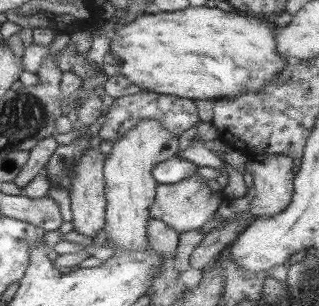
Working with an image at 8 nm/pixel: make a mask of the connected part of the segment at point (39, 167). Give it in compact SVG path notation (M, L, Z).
M50 136L41 141L33 150L31 160L26 164L23 173L17 178L16 184L23 191L46 171L54 154L60 147L58 139Z

